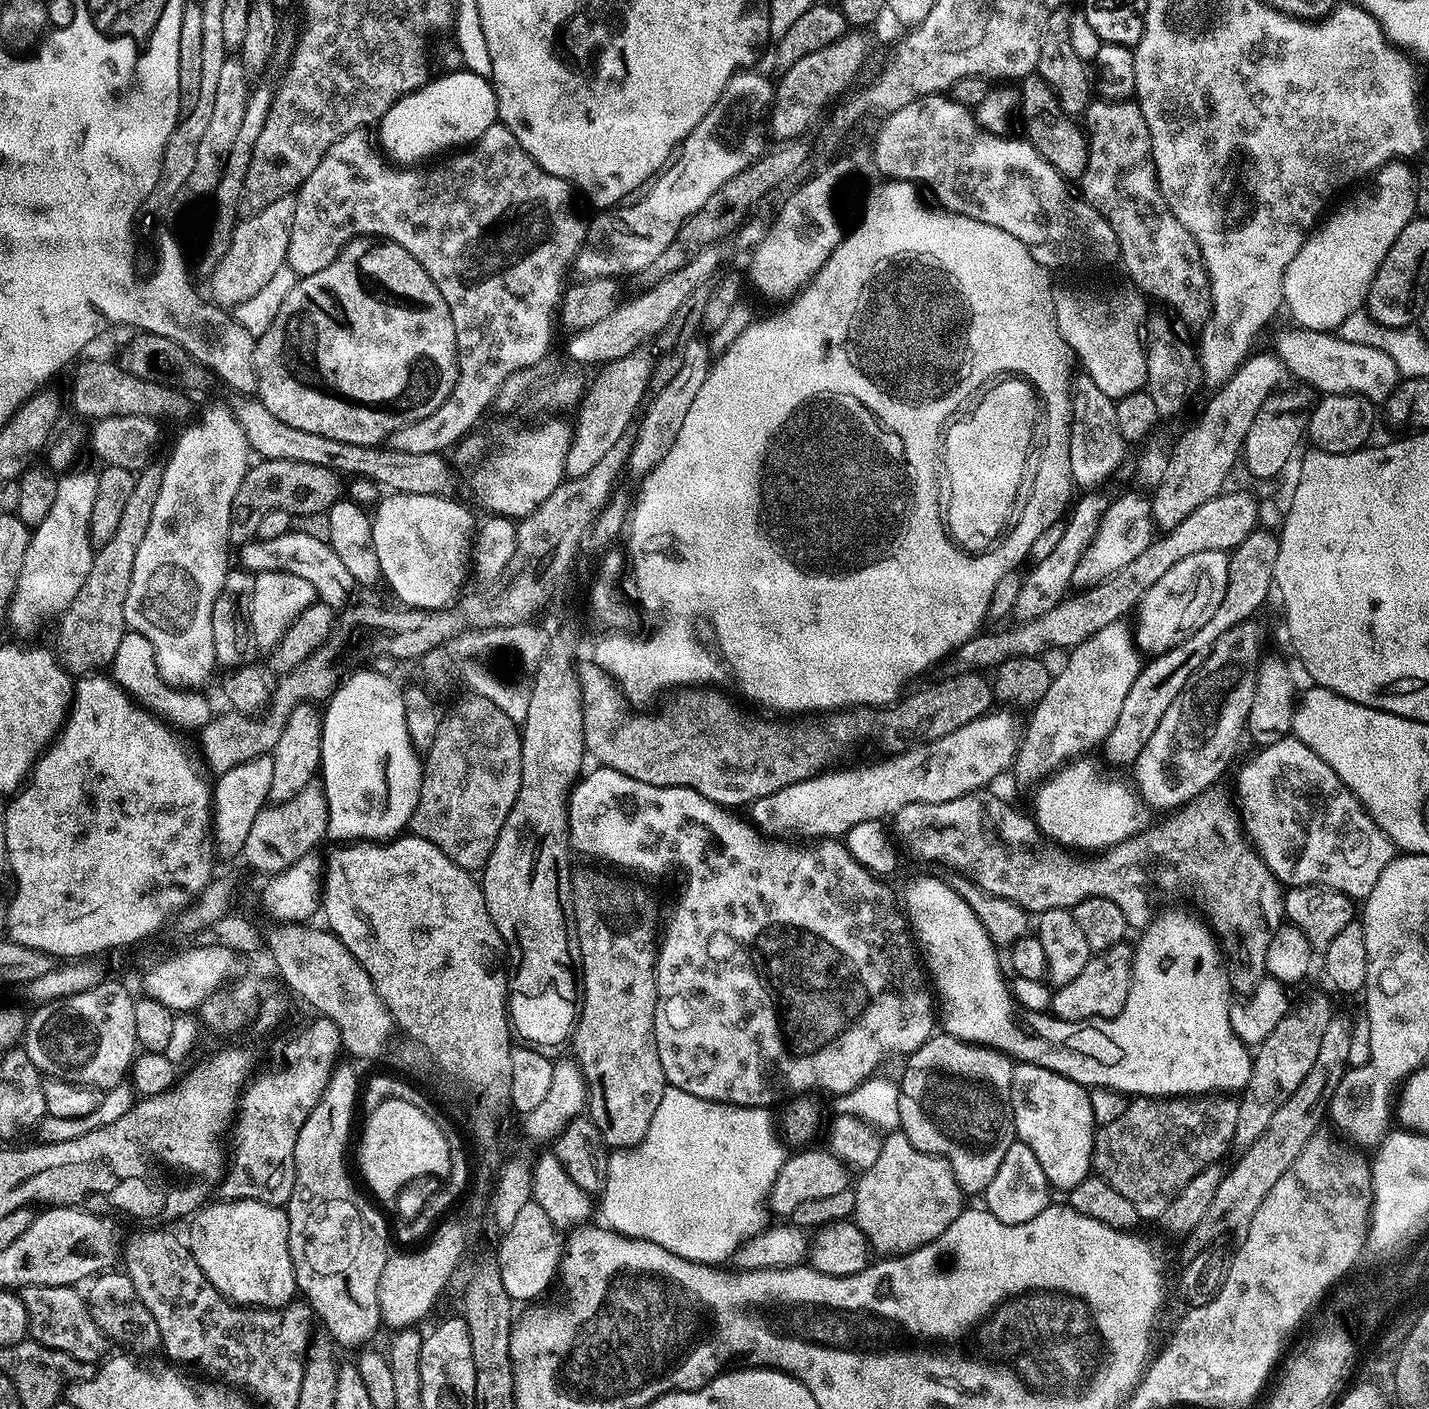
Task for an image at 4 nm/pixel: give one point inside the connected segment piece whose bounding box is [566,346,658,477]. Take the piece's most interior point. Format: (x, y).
(607, 410)

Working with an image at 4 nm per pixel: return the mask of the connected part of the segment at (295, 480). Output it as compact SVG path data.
M261 459L249 467L246 478L239 486L231 506L229 543L241 546L257 537L262 518L274 511L286 511L291 516L325 512L341 497L339 475L325 467L312 466L304 462L287 462L285 459Z

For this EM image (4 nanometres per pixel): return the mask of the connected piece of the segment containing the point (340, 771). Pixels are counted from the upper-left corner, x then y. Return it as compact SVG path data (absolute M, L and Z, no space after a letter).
M356 672L348 681L341 683L333 691L326 701L326 707L322 712L320 726L320 766L318 769L319 779L322 781L324 790L324 807L328 809L329 837L333 836L336 842L383 842L397 834L403 833L409 827L409 820L418 806L419 788L423 780L422 760L414 750L410 736L407 734L406 713L403 710L403 691L401 686L395 684L388 676L380 672Z

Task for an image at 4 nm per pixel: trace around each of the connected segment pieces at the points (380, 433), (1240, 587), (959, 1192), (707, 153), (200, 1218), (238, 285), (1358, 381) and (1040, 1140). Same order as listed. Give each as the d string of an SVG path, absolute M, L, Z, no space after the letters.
M357 238L338 254L338 258L334 258L334 262L330 262L330 266L326 266L326 270L318 270L318 274L297 279L290 294L286 294L286 302L282 302L282 310L278 310L274 322L270 322L270 330L256 337L254 366L258 374L258 398L266 406L266 410L270 410L274 418L278 418L278 422L286 422L286 426L292 426L294 430L320 434L322 438L334 438L337 442L374 448L391 441L392 435L402 430L402 426L410 426L411 423L434 414L434 410L438 410L438 406L442 406L442 402L446 402L446 398L454 390L456 375L459 374L454 318L450 318L450 306L446 306L446 298L438 294L438 286L434 286L430 274L422 270L414 254L402 250L402 246L381 242L376 238Z
M1257 526L1240 545L1231 550L1228 557L1228 577L1226 578L1226 594L1222 594L1222 606L1214 610L1214 615L1197 630L1190 638L1186 638L1178 646L1153 655L1152 660L1141 667L1138 678L1134 678L1134 686L1126 693L1122 701L1122 710L1118 714L1118 722L1114 722L1114 730L1110 730L1104 739L1102 750L1116 762L1135 765L1138 754L1150 742L1150 734L1158 730L1158 722L1162 722L1162 714L1166 714L1170 704L1178 698L1182 686L1210 658L1214 650L1214 642L1226 634L1234 626L1244 620L1253 619L1256 611L1268 600L1268 595L1274 592L1274 577L1278 562L1278 546L1280 537L1271 527Z
M892 1130L887 1133L881 1139L880 1149L878 1150L878 1158L875 1159L874 1164L868 1169L861 1171L858 1178L860 1181L855 1181L854 1191L856 1194L856 1211L854 1213L854 1223L859 1226L862 1230L862 1234L867 1238L870 1245L871 1251L873 1253L879 1254L884 1258L891 1258L897 1254L903 1254L905 1252L913 1252L914 1249L922 1247L924 1244L928 1244L931 1240L937 1240L941 1234L946 1230L946 1226L950 1226L950 1222L954 1222L954 1218L958 1218L958 1214L964 1211L966 1207L966 1193L963 1188L961 1188L960 1183L956 1181L956 1175L947 1156L943 1154L937 1154L935 1152L923 1152L918 1150L910 1142L910 1138L906 1138L903 1131Z
M741 70L726 82L718 102L710 106L710 114L694 126L671 163L655 177L651 187L636 198L641 200L633 199L627 206L597 211L596 217L587 221L587 243L580 249L574 265L581 277L625 278L631 272L647 273L654 258L660 257L662 250L674 242L674 234L678 234L685 222L702 210L710 194L714 194L718 186L730 182L734 174L742 174L742 170L769 151L770 117L772 102L776 99L776 84L760 72L748 71L752 70Z
M220 1200L207 1208L201 1207L191 1217L186 1247L200 1268L205 1280L215 1286L225 1300L236 1306L251 1306L256 1310L280 1310L297 1295L294 1266L288 1245L288 1214L283 1207L264 1205L258 1201Z
M295 195L283 196L277 201L270 203L269 206L251 213L250 217L244 217L237 223L234 234L231 236L230 249L223 255L222 260L210 274L211 299L224 308L233 308L247 298L252 298L254 294L262 290L274 274L287 263L288 250L290 244L290 233L294 226L294 213L297 209L297 200Z
M1297 327L1284 333L1274 347L1275 355L1283 361L1285 369L1304 384L1317 388L1324 396L1360 396L1373 402L1387 401L1402 377L1389 354L1372 346L1341 340L1332 332L1315 332Z
M1017 1063L1012 1070L1012 1117L1016 1140L1034 1150L1034 1158L1053 1189L1078 1186L1093 1171L1095 1118L1085 1085L1037 1064Z

